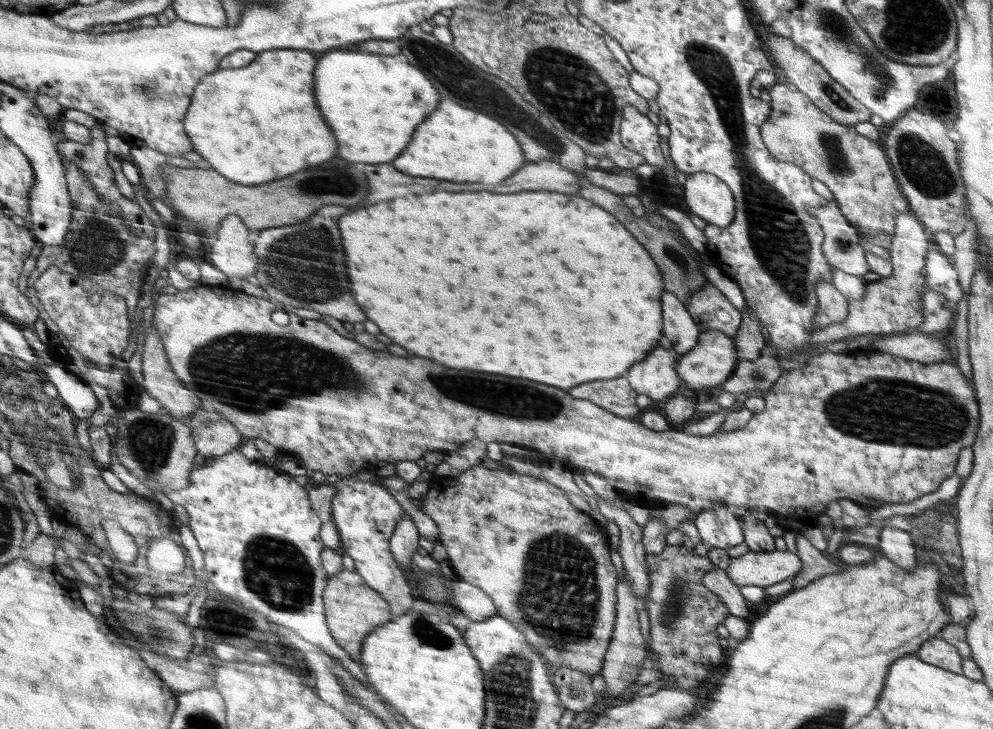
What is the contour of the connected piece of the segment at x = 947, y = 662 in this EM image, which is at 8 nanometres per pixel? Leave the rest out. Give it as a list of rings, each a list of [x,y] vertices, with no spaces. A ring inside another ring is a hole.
[[[938,636],[926,641],[917,650],[916,655],[924,662],[933,663],[934,666],[960,674],[963,672],[963,664],[958,651],[952,643],[946,642],[945,639]]]

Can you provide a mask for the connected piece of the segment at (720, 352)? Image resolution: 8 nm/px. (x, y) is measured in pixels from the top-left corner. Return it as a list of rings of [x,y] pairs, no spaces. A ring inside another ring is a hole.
[[[710,330],[699,335],[694,349],[680,357],[676,369],[690,389],[700,391],[724,383],[732,375],[736,360],[737,346],[732,338]]]

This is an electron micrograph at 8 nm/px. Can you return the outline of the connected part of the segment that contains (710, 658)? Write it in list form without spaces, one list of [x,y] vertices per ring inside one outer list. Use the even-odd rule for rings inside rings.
[[[683,544],[666,545],[660,554],[647,554],[645,561],[650,579],[645,604],[650,621],[647,648],[660,668],[658,680],[673,678],[675,688],[700,688],[714,666],[725,664],[716,628],[730,615],[729,609],[720,595],[704,585],[704,576],[714,565],[707,555],[695,555]]]

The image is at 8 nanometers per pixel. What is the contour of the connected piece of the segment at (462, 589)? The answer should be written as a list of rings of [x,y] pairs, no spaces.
[[[461,579],[449,582],[448,589],[454,598],[453,606],[470,620],[481,621],[497,614],[496,605],[492,604],[490,596],[486,596],[477,586],[472,586]]]

